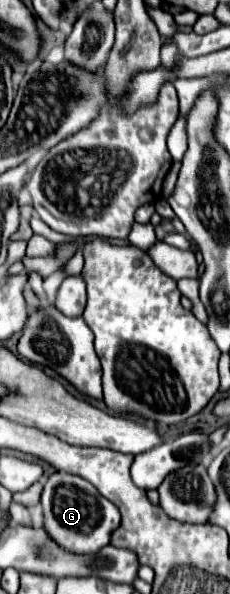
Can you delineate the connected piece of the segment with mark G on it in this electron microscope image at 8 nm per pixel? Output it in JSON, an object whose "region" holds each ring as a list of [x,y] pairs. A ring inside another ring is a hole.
{"region":[[[53,472],[47,478],[41,494],[41,504],[49,538],[73,554],[95,554],[109,544],[111,532],[119,528],[121,522],[119,508],[113,502],[105,500],[105,496],[101,496],[99,490],[85,478],[67,472]]]}

